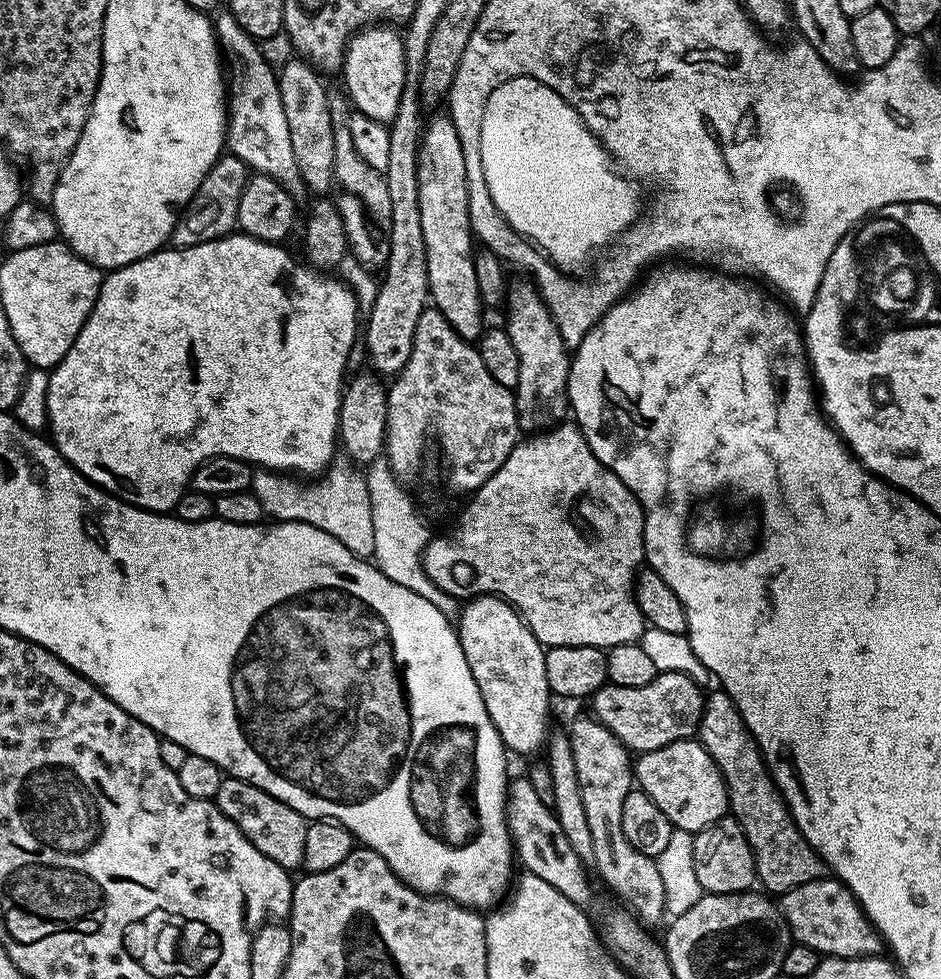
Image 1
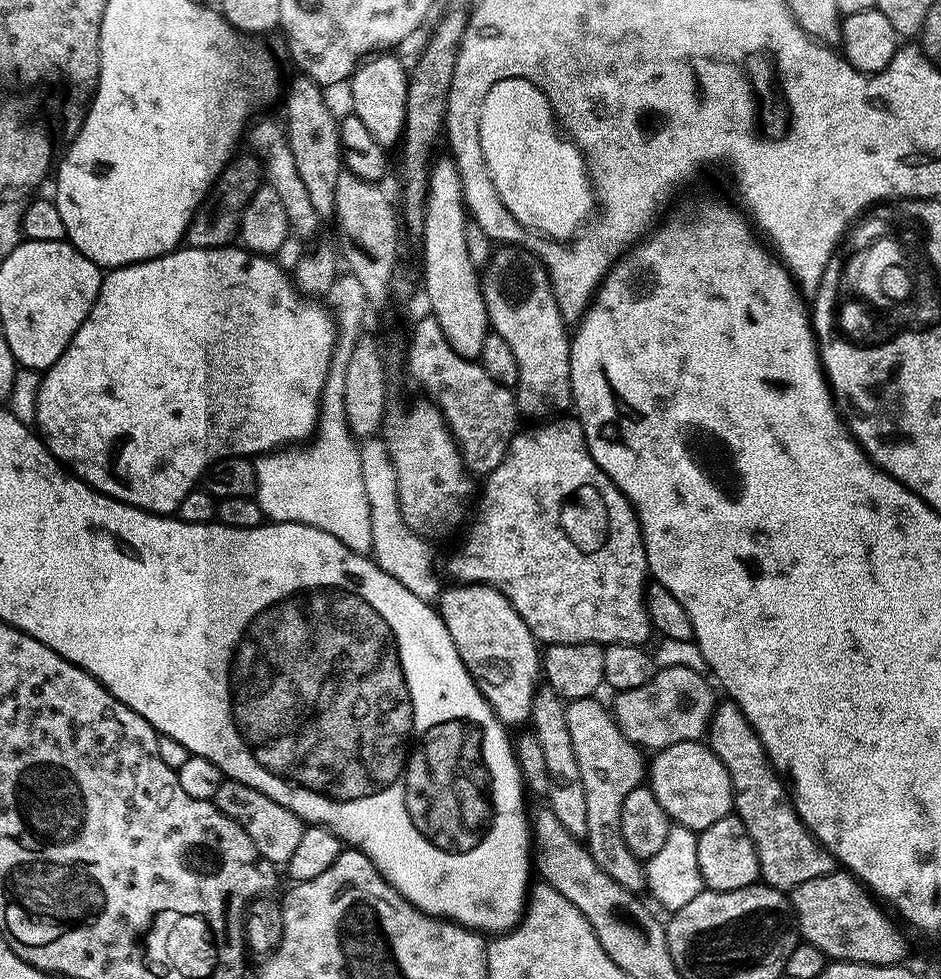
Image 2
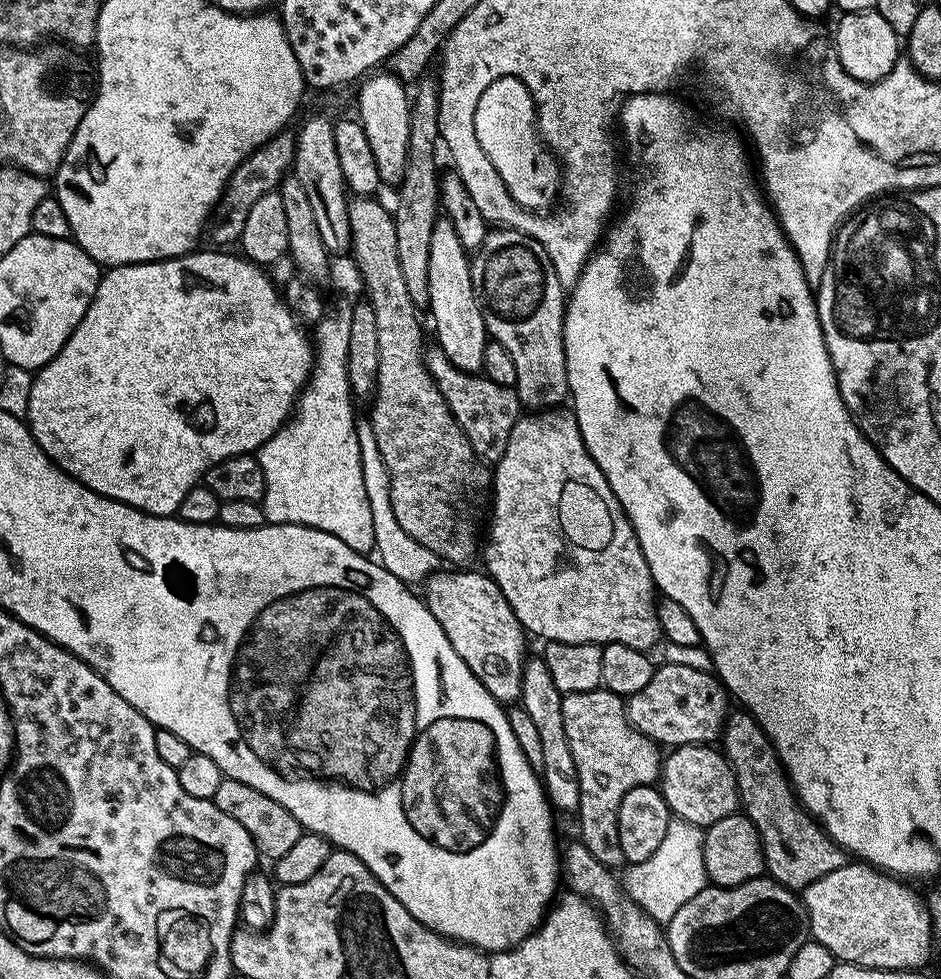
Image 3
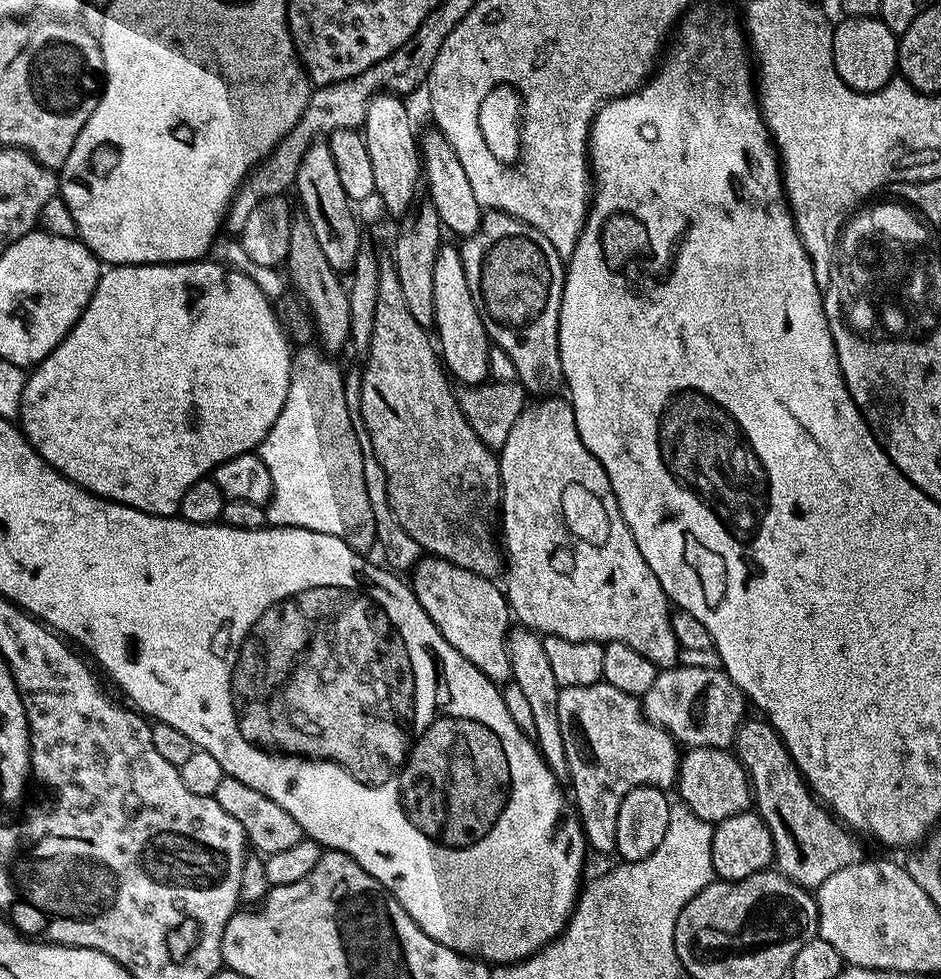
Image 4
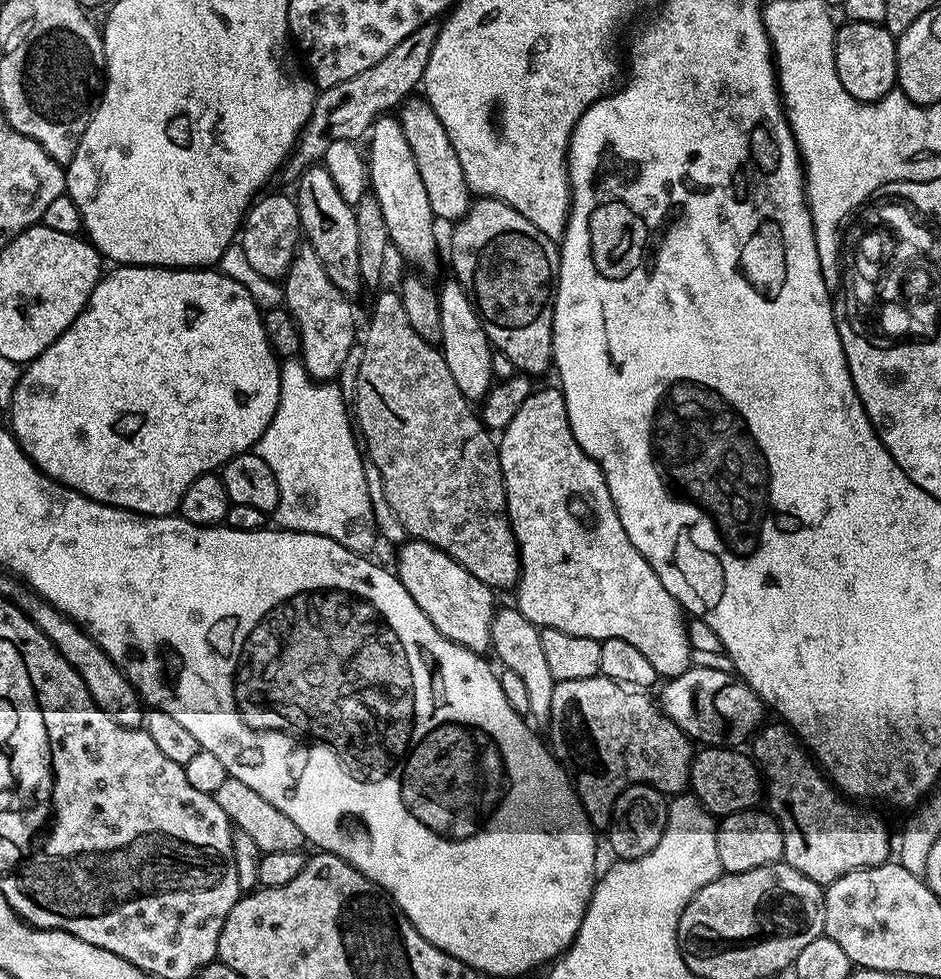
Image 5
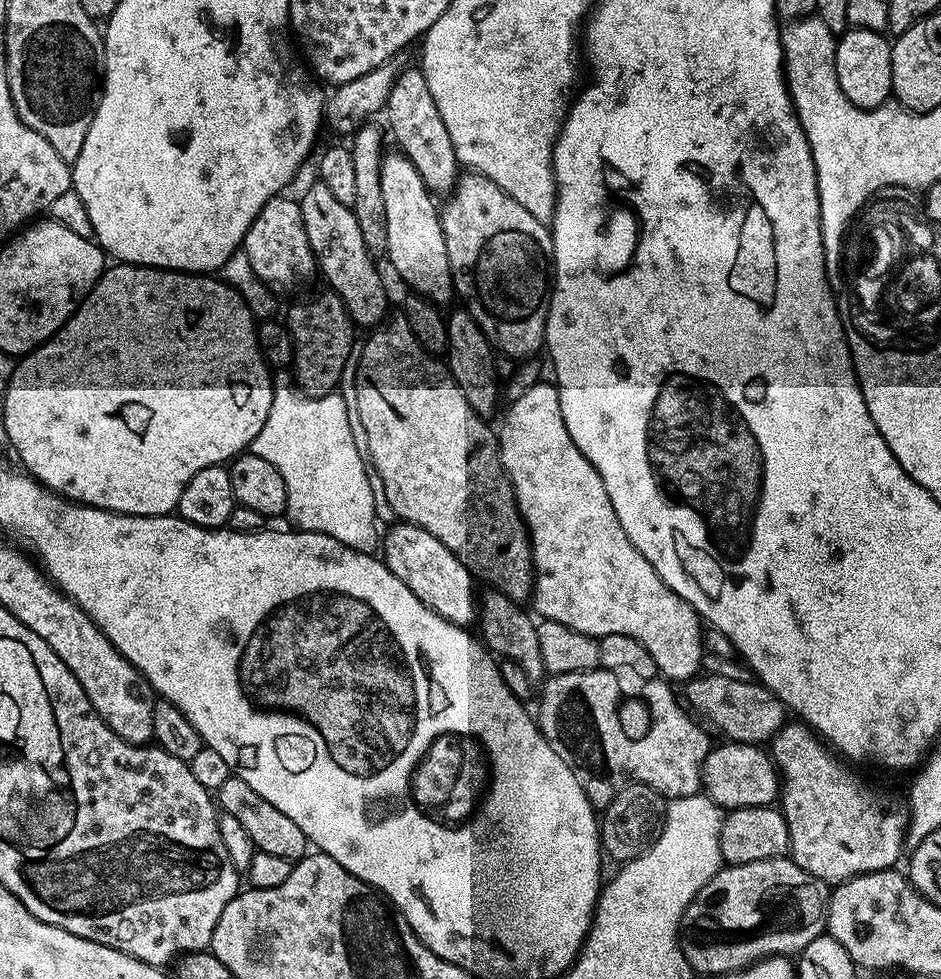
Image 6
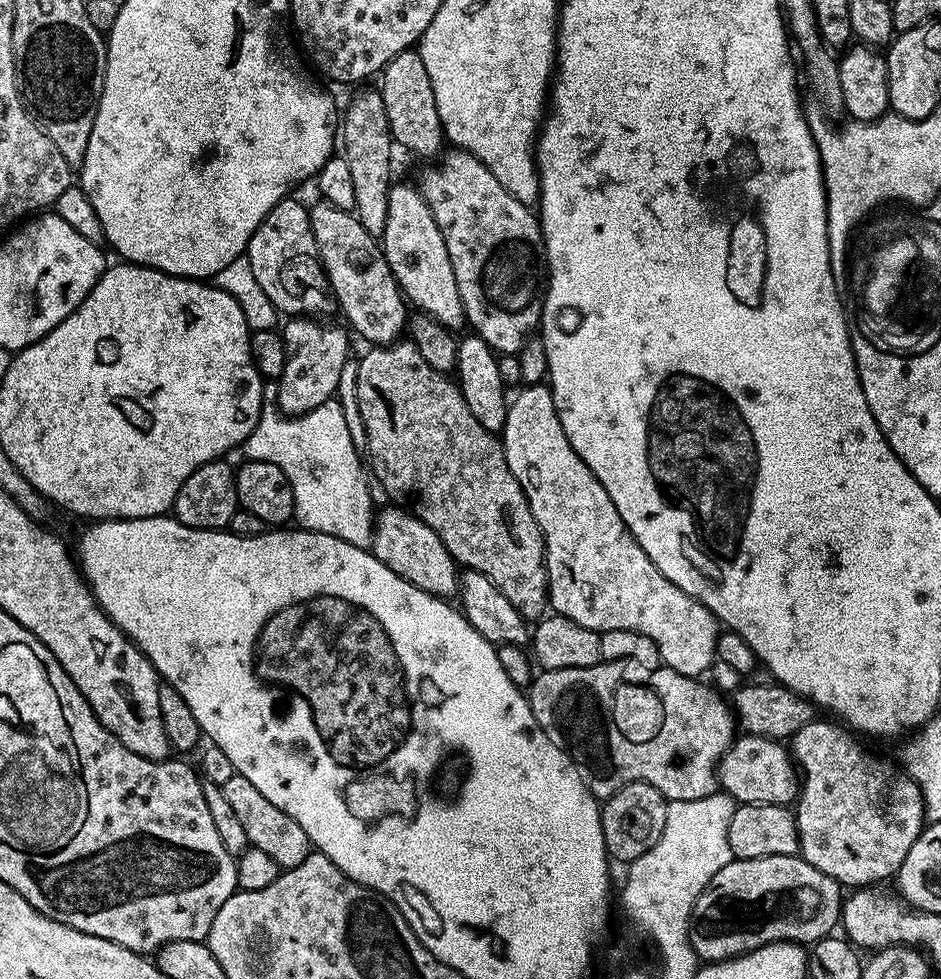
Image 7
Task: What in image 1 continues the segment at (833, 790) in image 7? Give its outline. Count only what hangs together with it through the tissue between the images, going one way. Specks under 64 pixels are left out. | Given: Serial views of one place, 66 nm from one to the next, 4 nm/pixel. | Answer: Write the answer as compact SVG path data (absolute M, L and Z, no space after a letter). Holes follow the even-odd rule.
M722 690L715 691L705 695L698 739L710 758L714 758L726 782L731 815L742 826L752 847L757 881L761 885L764 883L763 887L769 893L783 894L794 890L794 886L825 879L824 861L792 821L792 815L788 813L788 807L784 805L780 791L760 757L754 738L738 714L736 703Z

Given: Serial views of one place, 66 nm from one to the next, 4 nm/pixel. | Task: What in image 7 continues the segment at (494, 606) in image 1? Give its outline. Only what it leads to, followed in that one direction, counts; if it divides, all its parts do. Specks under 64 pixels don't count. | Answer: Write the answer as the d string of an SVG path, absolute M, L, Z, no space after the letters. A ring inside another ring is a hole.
M384 506L375 517L374 538L371 553L385 564L394 574L406 582L426 590L432 596L452 598L458 592L458 565L456 559L446 550L442 538L426 526L404 506Z

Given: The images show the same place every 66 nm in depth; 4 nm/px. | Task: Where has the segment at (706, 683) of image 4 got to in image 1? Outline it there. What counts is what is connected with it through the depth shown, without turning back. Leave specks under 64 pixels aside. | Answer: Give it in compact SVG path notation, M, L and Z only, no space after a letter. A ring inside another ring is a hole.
M657 672L654 682L646 682L646 686L603 684L590 698L590 712L625 744L629 753L639 754L670 746L670 742L693 739L700 730L704 698L701 685L686 678L686 674Z

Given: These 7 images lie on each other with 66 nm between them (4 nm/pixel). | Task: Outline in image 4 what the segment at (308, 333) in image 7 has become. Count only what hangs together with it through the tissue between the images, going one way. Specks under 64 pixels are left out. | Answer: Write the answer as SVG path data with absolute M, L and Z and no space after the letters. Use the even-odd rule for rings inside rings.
M302 214L292 217L289 249L284 264L293 289L307 304L308 313L312 315L312 325L316 327L315 339L319 347L329 354L336 354L343 344L345 346L349 343L351 334L348 289L344 282L340 282L339 273L335 272L327 261L310 220Z

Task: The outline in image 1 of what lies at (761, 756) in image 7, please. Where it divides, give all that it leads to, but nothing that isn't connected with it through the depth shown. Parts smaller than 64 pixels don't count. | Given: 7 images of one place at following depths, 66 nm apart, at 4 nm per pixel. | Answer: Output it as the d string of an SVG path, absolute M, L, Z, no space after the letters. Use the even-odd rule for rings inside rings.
M699 739L670 742L670 746L639 753L634 760L634 780L639 791L645 792L670 818L673 829L695 834L729 815L728 787Z

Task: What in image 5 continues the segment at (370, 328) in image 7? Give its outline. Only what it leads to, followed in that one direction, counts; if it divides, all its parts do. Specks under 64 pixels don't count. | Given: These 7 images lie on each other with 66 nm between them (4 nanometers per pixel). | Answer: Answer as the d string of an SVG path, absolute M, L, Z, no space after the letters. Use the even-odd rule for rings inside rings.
M309 166L298 181L300 189L294 192L296 209L300 215L300 227L307 243L311 244L325 266L338 289L347 294L361 291L360 271L358 270L358 222L353 205L338 194L338 186L334 186L334 178L323 166Z

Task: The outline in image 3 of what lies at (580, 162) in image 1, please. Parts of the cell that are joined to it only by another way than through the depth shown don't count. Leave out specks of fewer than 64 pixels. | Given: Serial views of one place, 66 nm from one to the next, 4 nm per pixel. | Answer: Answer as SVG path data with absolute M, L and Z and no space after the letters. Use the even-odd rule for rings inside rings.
M513 76L490 82L474 110L474 134L514 202L529 210L551 209L548 207L562 184L562 168L540 138L536 103L525 84Z

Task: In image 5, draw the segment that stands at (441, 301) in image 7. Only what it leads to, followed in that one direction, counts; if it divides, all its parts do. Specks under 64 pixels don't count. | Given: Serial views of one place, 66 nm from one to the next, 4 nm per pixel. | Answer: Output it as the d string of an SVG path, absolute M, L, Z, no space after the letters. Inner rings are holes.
M385 114L375 120L367 137L366 159L368 161L368 182L371 195L375 196L378 206L382 206L382 218L386 218L386 230L393 249L400 251L400 256L408 264L413 264L420 274L432 274L436 268L436 227L437 221L430 210L430 198L426 198L426 186L418 175L418 166L414 163L414 154L410 154L410 142L402 134L402 126L395 115Z

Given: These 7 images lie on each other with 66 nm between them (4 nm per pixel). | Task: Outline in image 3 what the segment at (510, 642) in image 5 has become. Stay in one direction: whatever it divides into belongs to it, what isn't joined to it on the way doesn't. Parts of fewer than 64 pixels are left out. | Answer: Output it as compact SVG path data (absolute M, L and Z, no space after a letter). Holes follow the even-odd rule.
M529 655L522 670L522 690L520 691L519 707L530 714L534 727L542 741L542 783L548 802L557 813L575 813L580 806L580 787L578 786L578 766L574 766L574 754L570 754L570 742L566 738L566 726L562 723L562 702L564 696L554 686L554 677L546 667L543 655Z

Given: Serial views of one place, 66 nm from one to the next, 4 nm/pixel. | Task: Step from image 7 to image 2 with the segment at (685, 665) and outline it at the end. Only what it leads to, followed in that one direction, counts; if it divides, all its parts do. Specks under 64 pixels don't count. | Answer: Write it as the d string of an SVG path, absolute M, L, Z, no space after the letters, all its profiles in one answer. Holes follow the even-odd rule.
M564 414L559 418L549 419L547 422L528 426L525 430L517 431L512 437L508 452L502 458L502 462L494 471L487 473L485 484L482 484L482 495L478 500L478 507L474 512L474 519L467 529L468 537L464 545L448 560L448 572L451 578L458 584L488 584L498 589L500 593L518 610L520 617L526 622L526 626L537 641L545 645L550 644L598 644L607 646L610 644L638 644L647 645L648 636L653 635L652 623L648 617L648 611L644 605L644 589L650 580L648 571L648 559L644 549L644 539L640 533L640 519L636 517L636 509L632 503L620 493L620 488L608 475L594 462L594 458L588 449L588 443L584 437L584 431L579 419L572 414Z

